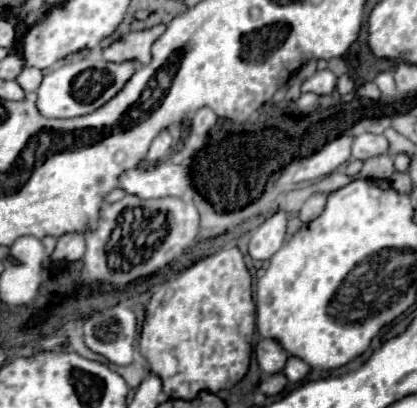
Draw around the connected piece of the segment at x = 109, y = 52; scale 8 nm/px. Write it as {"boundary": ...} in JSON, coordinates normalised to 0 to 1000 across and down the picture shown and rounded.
{"boundary":[[[376,59],[357,74],[324,74],[324,78],[305,78],[295,83],[285,98],[257,108],[252,118],[237,123],[237,132],[252,147],[305,147],[319,142],[333,157],[353,162],[362,152],[362,113],[391,88],[391,78],[400,74],[396,59]]]}

